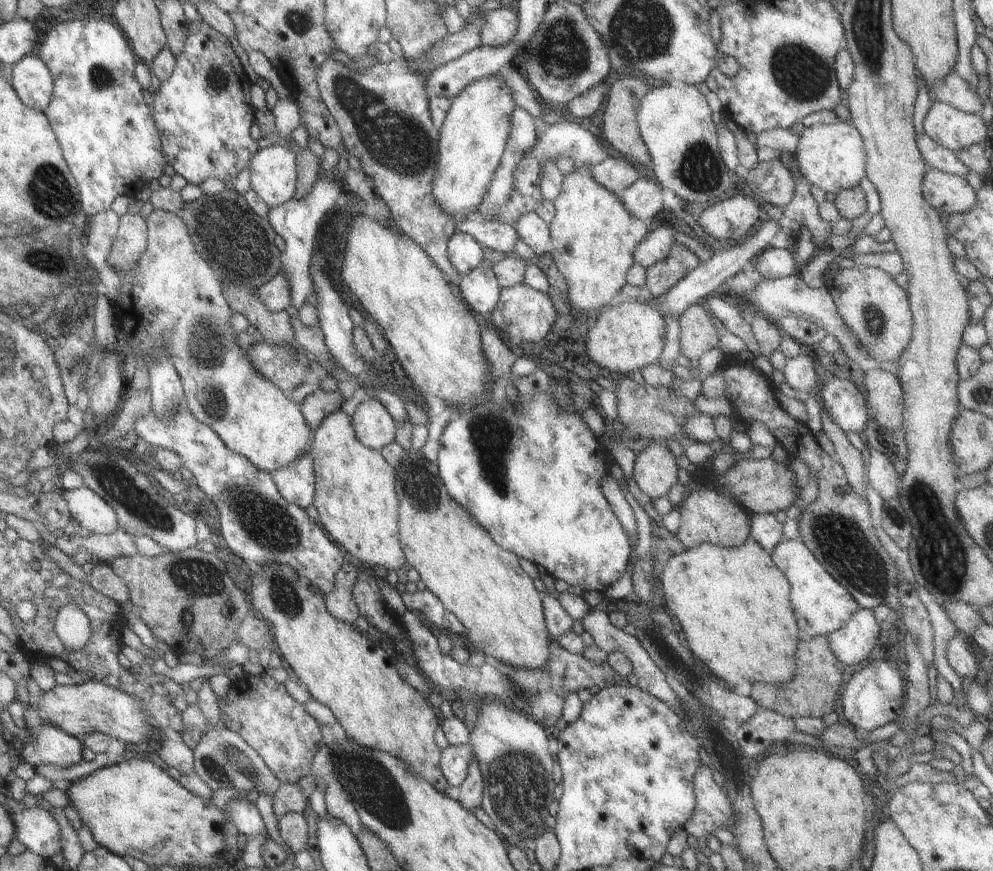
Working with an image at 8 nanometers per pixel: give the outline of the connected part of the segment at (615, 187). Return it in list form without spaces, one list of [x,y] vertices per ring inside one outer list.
[[[610,157],[593,164],[590,168],[592,168],[590,176],[598,180],[600,186],[608,188],[614,194],[626,190],[644,173],[634,164],[630,164],[630,160],[625,157]]]

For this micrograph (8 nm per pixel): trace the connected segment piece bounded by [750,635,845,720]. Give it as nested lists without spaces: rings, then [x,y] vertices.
[[[814,636],[810,640],[798,641],[796,647],[796,674],[784,684],[764,684],[754,682],[750,697],[760,707],[779,712],[788,718],[820,717],[834,712],[836,701],[844,686],[844,667],[832,654],[827,636]]]

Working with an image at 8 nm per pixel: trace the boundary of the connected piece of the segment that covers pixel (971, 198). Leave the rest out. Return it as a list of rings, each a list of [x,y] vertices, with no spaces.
[[[928,168],[922,178],[922,196],[939,214],[968,212],[976,204],[976,191],[966,177]]]

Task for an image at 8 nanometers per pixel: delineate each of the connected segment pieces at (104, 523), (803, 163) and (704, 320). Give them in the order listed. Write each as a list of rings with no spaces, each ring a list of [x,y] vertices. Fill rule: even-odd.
[[[58,487],[57,493],[66,500],[72,521],[81,531],[112,534],[119,529],[114,508],[88,487]]]
[[[836,119],[832,124],[817,124],[805,127],[799,135],[796,148],[796,160],[799,171],[810,186],[816,186],[824,192],[836,194],[852,188],[865,177],[866,152],[860,133],[849,121]]]
[[[703,302],[686,308],[679,318],[679,325],[679,346],[688,360],[698,361],[702,354],[717,348],[720,334],[712,313]]]

